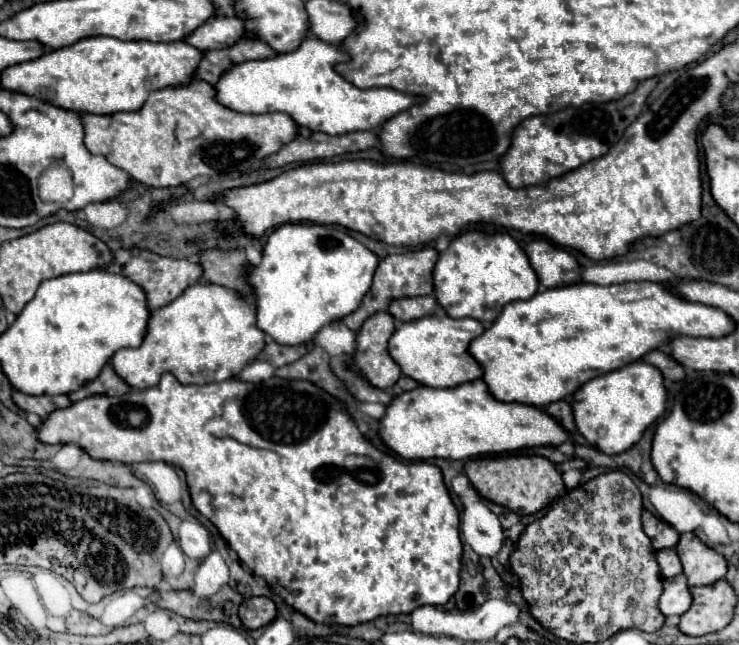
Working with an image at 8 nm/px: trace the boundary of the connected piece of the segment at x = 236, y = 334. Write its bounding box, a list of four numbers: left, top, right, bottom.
[114,282,264,390]

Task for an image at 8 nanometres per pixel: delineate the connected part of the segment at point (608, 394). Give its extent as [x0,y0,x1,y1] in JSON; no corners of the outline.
[572,362,666,454]

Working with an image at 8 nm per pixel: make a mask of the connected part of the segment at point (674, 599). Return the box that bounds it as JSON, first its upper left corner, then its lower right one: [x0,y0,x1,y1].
[660,574,692,616]

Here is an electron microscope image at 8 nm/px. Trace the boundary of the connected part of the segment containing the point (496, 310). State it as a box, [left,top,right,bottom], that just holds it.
[434,232,540,324]

